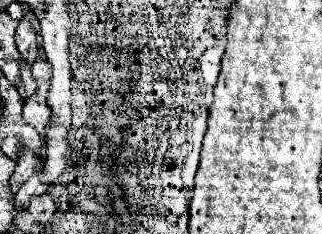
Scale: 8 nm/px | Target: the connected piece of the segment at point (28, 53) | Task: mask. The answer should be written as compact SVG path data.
M20 19L20 25L16 29L16 45L18 51L22 55L22 59L32 65L34 61L38 61L40 49L38 49L38 41L36 41L36 33L32 31L28 19Z

